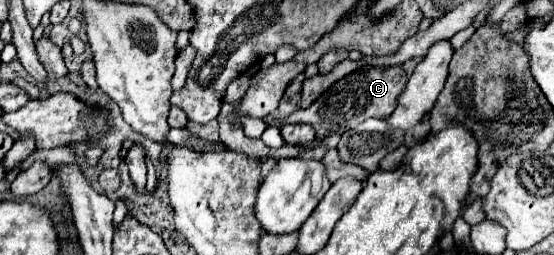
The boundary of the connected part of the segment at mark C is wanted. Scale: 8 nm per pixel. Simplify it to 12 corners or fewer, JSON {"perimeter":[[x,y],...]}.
{"perimeter":[[365,68],[333,84],[283,124],[319,140],[399,104],[403,68]]}

